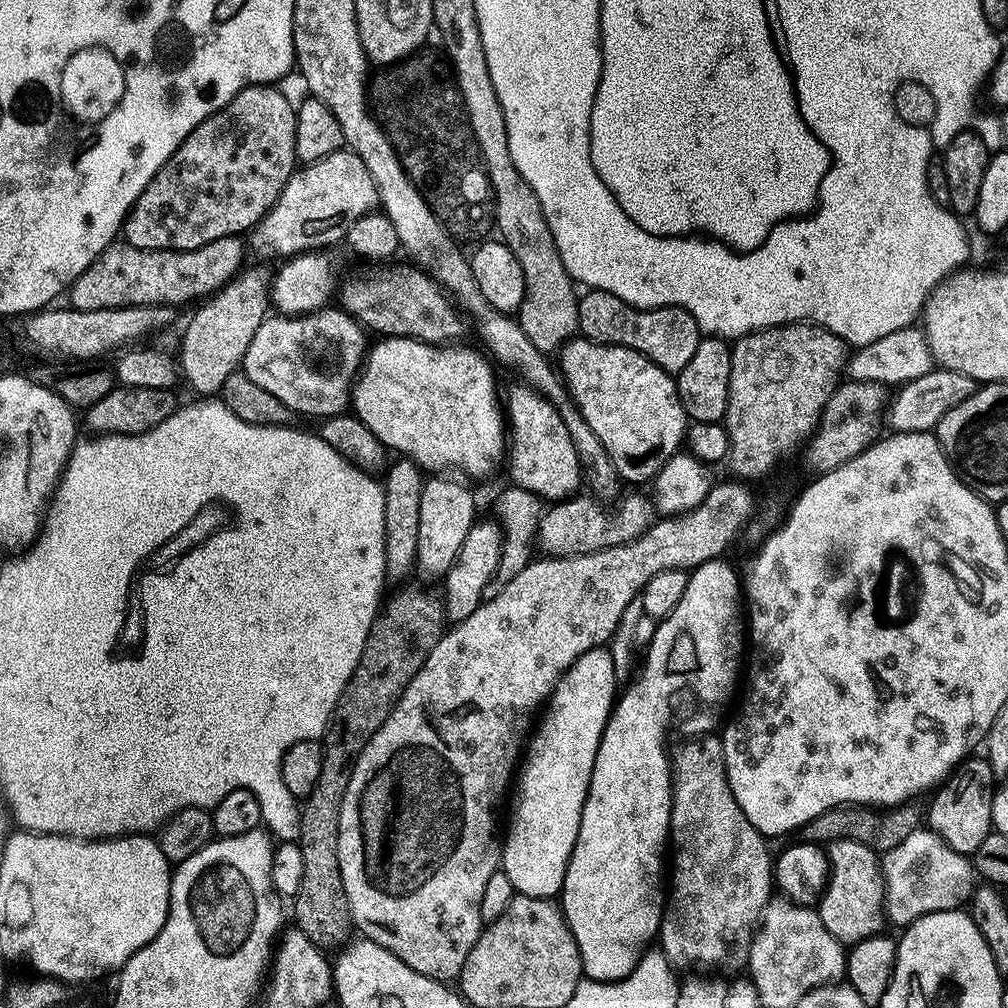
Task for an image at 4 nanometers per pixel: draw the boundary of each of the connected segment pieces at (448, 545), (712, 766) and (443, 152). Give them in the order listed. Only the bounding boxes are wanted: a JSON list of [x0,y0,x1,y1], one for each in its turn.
[[416,474,478,576],[658,734,774,970],[370,50,494,238]]

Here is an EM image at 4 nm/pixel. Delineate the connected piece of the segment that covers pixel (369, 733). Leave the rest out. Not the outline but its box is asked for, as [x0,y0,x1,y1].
[294,583,446,946]

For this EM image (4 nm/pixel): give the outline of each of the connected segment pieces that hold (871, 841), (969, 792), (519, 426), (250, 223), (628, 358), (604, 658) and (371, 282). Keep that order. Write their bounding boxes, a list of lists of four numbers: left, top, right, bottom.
[[800,802,922,854],[926,755,994,857],[506,382,582,502],[122,84,298,252],[558,338,690,484],[502,647,618,898],[338,268,466,346]]

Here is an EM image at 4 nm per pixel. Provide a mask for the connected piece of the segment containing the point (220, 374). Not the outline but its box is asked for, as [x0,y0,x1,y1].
[178,264,273,397]

